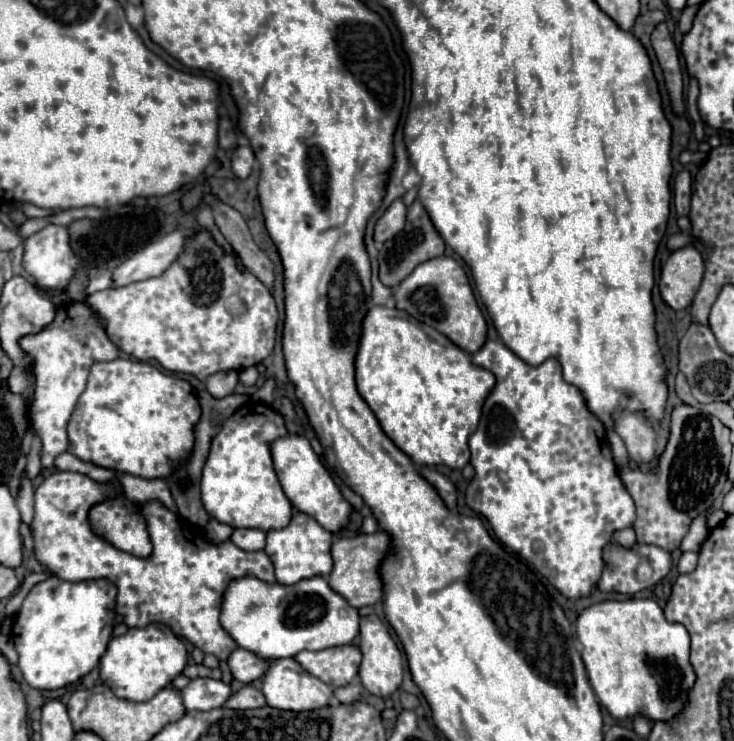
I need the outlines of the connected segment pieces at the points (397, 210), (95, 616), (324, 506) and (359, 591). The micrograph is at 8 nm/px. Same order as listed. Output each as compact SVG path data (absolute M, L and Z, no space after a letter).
M395 200L375 224L375 234L373 234L375 242L385 242L393 238L405 226L405 214L407 214L407 208L403 200Z
M49 576L31 588L11 628L13 646L19 654L17 668L31 688L63 688L99 664L113 632L115 594L117 588L109 580L65 582L57 576Z
M287 434L283 438L273 440L269 448L271 448L277 478L283 486L283 492L291 500L291 504L303 514L313 516L329 532L337 532L339 528L343 528L349 522L351 504L343 500L337 484L333 482L331 474L323 466L321 458L313 452L309 440L299 434Z
M377 530L375 534L357 534L357 536L333 540L331 556L335 564L327 582L353 608L371 606L383 596L383 584L379 578L379 564L383 558L383 550L389 550L389 534L383 530Z

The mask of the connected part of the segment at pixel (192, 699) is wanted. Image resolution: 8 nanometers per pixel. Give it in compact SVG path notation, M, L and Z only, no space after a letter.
M193 678L183 690L179 690L179 696L187 712L221 708L231 694L233 690L229 684L223 684L221 680L213 678Z

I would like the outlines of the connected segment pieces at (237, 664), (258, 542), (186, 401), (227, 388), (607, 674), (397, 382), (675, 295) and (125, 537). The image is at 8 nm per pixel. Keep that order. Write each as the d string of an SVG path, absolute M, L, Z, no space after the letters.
M235 648L229 654L227 664L229 664L233 678L239 680L241 684L249 684L249 682L261 678L267 670L267 660L261 660L255 654L249 654L247 650L241 650L241 648Z
M235 530L231 536L231 542L237 544L239 548L253 552L253 550L263 550L265 548L265 532L263 530Z
M115 358L111 362L95 362L89 370L89 382L79 396L75 412L69 422L67 452L83 462L91 462L115 472L127 472L139 478L165 478L171 468L189 458L193 450L193 426L201 416L199 402L189 382L157 370L147 362L129 358Z
M235 370L217 372L217 374L211 374L211 376L205 380L205 390L207 390L213 398L225 398L225 396L233 394L237 382L239 382L239 378L237 378L237 372L235 372Z
M603 600L581 610L575 626L589 682L601 706L615 720L633 722L637 716L643 716L651 722L671 722L685 708L685 700L665 700L661 696L659 676L647 664L649 658L657 658L679 666L683 678L687 678L687 692L693 688L695 674L689 662L689 634L679 622L669 622L655 600Z
M373 306L365 316L355 368L359 394L377 416L383 432L415 464L443 464L461 470L469 462L471 454L467 440L477 430L483 402L495 386L495 376L489 370L473 366L471 358L443 338L435 328L387 306Z
M695 246L675 250L661 268L659 290L663 300L673 310L687 308L699 290L703 270L703 254Z
M125 496L93 506L89 520L93 530L115 548L141 558L151 554L151 540L145 520L137 512L137 506Z

